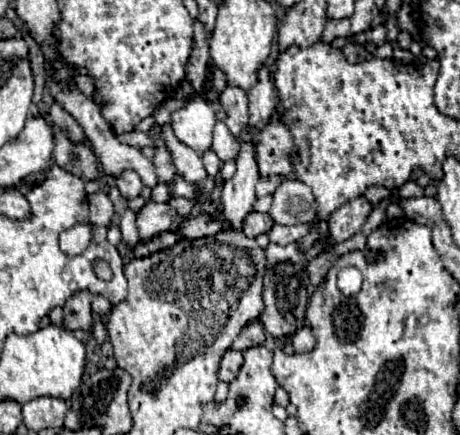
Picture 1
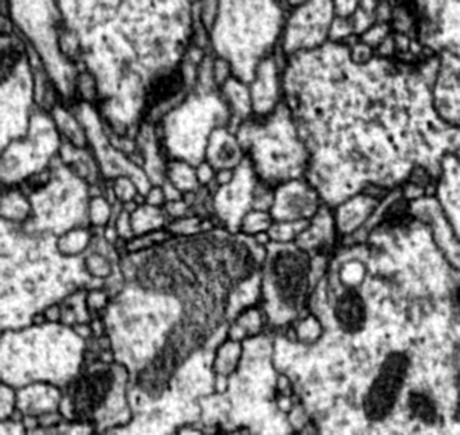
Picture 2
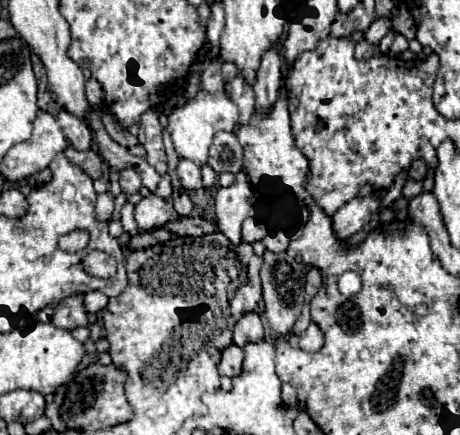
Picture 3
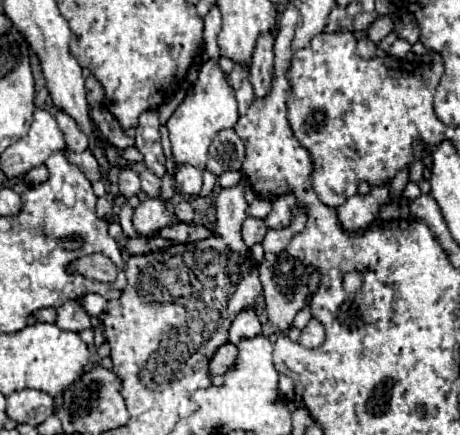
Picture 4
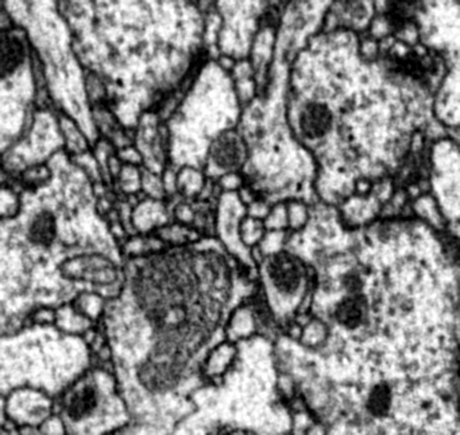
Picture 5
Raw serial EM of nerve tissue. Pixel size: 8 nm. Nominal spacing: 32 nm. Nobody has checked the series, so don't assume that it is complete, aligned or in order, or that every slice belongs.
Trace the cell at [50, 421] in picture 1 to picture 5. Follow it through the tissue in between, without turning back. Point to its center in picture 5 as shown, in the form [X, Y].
[27, 407]

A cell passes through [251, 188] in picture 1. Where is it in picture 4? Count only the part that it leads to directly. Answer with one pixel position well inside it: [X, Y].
[233, 207]

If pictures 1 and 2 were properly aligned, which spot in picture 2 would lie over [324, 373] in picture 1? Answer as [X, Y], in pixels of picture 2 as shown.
[328, 362]

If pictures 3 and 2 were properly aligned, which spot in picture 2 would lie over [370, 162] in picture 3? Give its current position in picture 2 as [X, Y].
[372, 163]

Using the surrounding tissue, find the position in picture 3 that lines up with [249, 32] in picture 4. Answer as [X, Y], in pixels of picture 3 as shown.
[255, 35]

